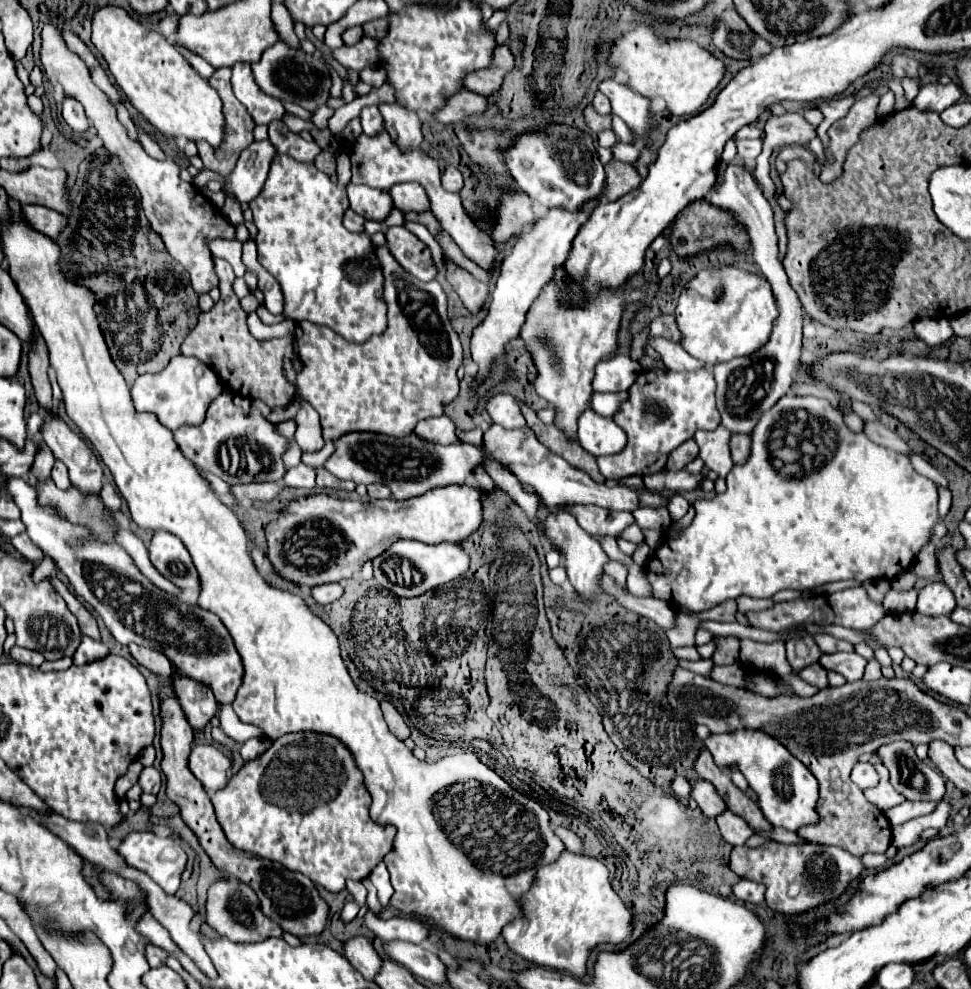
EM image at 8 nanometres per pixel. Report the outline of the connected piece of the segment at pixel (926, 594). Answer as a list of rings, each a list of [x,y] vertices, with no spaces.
[[[929,582],[919,590],[917,598],[917,612],[925,616],[943,616],[955,610],[955,598],[943,582]]]

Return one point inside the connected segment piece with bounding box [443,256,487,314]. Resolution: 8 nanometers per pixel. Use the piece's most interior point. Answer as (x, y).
(473, 293)

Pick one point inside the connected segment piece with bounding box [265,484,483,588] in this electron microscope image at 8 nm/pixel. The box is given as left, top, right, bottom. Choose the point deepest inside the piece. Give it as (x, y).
(318, 539)

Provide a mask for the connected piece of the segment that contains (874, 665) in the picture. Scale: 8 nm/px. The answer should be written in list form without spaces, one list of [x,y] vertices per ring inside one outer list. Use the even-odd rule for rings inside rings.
[[[873,658],[873,660],[869,660],[869,664],[867,664],[867,668],[865,668],[863,680],[865,680],[865,682],[871,682],[871,680],[879,680],[879,678],[881,678],[881,666],[879,666],[879,662]]]

